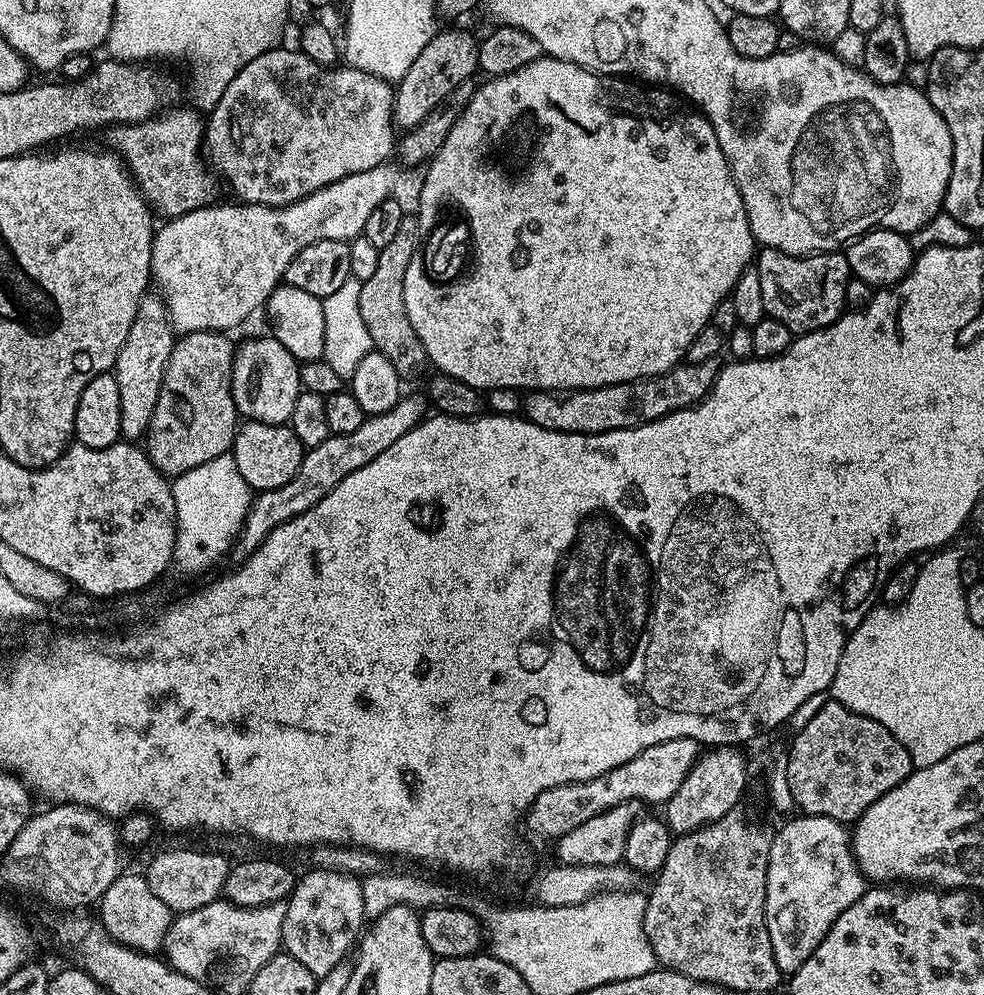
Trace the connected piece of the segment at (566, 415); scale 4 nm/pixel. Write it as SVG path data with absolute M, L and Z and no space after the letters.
M719 359L697 364L681 362L669 372L657 376L647 376L641 380L601 388L575 388L553 392L532 390L523 397L522 412L532 423L555 432L602 434L610 430L637 428L640 424L661 420L663 416L699 404L719 378L721 367Z

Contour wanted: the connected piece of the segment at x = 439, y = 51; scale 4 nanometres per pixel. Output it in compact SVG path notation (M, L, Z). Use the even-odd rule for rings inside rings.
M437 31L422 54L414 58L414 66L410 66L410 70L406 70L404 77L395 85L393 125L400 130L418 127L462 81L472 80L477 75L479 53L477 37L472 37L470 33Z

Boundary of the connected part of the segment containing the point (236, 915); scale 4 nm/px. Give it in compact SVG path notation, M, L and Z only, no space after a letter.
M221 898L215 904L179 913L166 934L162 952L167 963L177 972L194 979L218 955L250 958L253 967L256 964L266 966L266 962L270 962L270 958L274 958L281 951L283 921L283 903L267 904L261 908L240 908L237 904L230 904Z

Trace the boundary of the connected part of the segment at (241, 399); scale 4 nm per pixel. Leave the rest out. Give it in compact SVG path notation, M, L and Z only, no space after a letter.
M266 334L261 340L248 340L235 349L232 393L241 417L267 424L288 424L301 391L300 364L272 334Z

